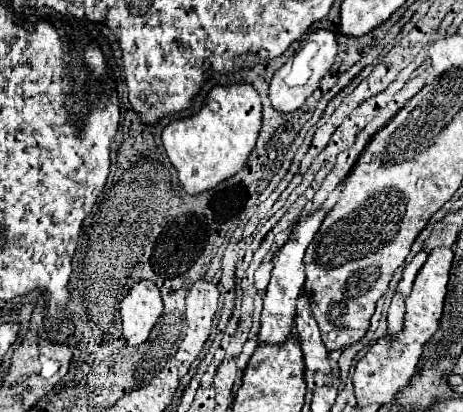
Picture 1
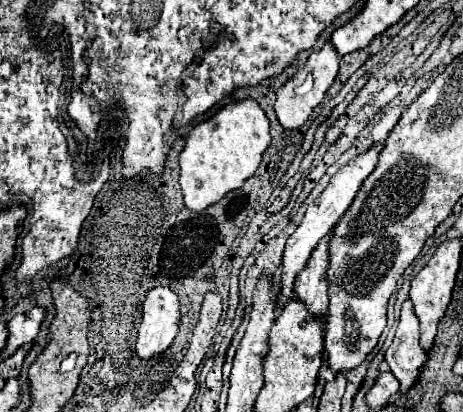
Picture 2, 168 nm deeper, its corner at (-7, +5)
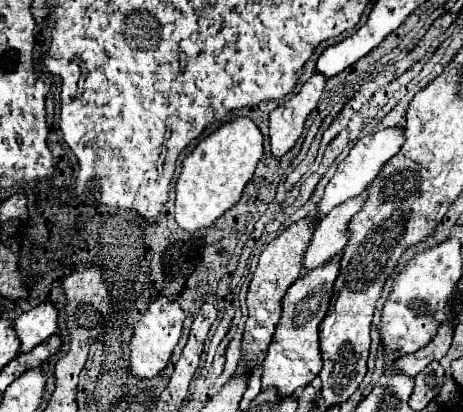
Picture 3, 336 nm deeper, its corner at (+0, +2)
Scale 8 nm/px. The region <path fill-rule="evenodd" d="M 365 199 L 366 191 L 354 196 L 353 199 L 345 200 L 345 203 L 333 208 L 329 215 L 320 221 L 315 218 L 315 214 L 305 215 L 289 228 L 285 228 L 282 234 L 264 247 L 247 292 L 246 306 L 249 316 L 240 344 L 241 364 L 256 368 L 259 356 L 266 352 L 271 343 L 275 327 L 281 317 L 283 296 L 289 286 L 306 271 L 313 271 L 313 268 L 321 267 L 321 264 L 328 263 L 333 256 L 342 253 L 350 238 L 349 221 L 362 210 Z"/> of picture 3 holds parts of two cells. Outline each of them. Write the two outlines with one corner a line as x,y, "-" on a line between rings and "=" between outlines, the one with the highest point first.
366,191
353,199
345,200
345,203
339,204
328,216
318,221
302,259
303,271
313,271
313,268
321,267
333,256
342,253
350,238
349,221
362,210
365,199
=
315,214
305,215
304,218
291,224
289,228
285,228
282,234
271,240
262,250
247,292
246,306
249,316
245,322
245,331
243,331
240,344
241,364
249,365
255,369
259,356
268,349
275,327
277,327
281,317
283,296
285,296
289,286
305,273
302,259
313,238
317,223
318,219
315,218

